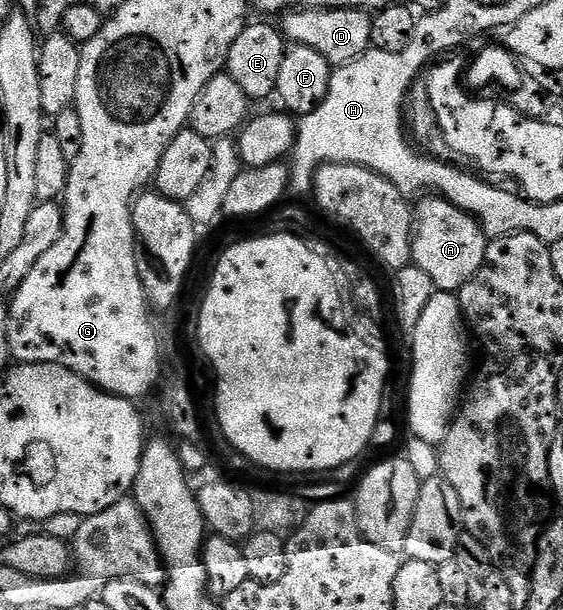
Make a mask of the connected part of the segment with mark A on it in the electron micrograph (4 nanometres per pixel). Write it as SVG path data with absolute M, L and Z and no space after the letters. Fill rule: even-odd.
M422 196L417 202L412 210L414 233L410 239L413 265L424 268L424 272L432 276L435 291L457 292L484 264L488 245L486 233L478 219L447 198Z

